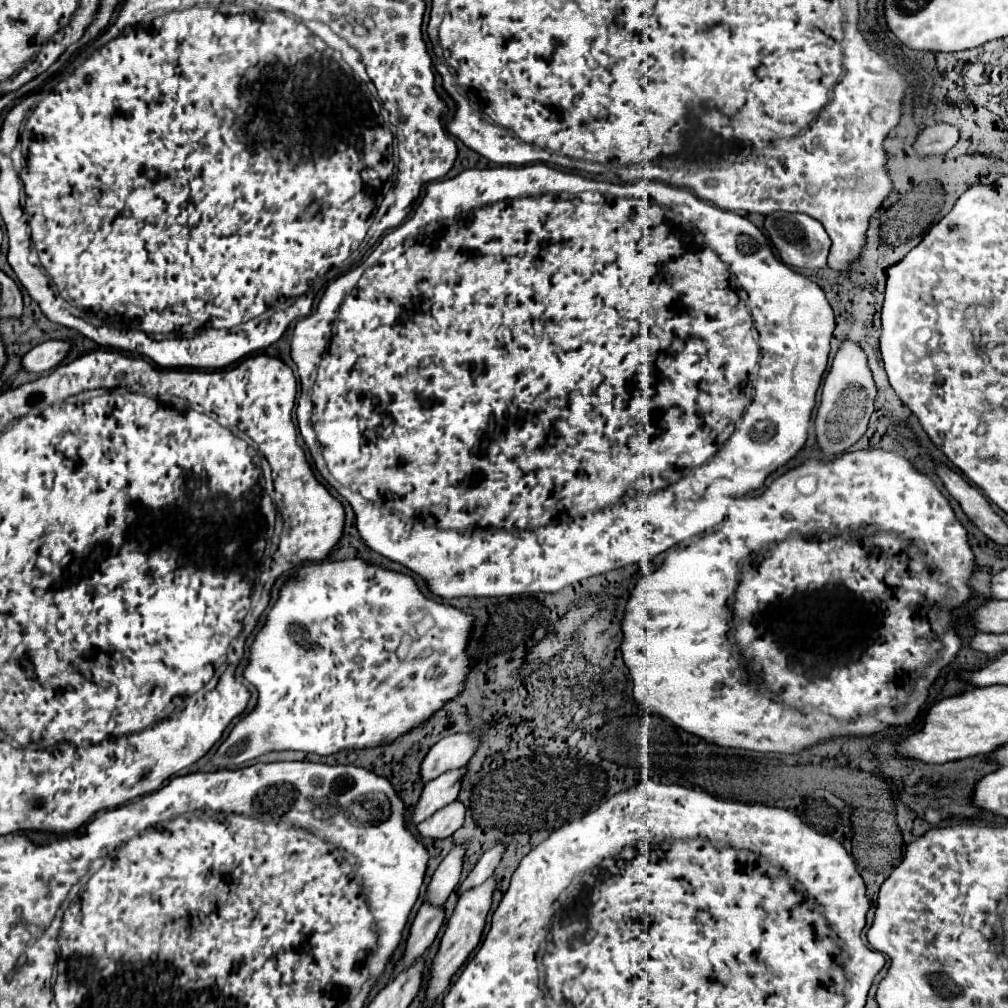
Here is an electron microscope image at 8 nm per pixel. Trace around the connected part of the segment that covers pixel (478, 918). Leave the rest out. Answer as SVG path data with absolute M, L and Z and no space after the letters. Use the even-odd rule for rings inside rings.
M491 875L491 879L483 881L483 885L477 885L473 889L467 889L467 893L461 893L459 903L447 923L447 931L441 939L441 947L439 953L433 959L433 967L431 967L431 983L427 987L427 1005L431 1005L435 1001L435 997L439 993L443 993L449 987L449 979L451 975L465 963L465 959L469 957L469 953L477 947L481 933L485 929L485 921L491 909L491 899L493 899L493 891L497 889L497 877Z

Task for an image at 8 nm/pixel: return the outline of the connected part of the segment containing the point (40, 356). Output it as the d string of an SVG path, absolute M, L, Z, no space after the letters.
M49 339L37 347L33 347L23 357L23 369L31 373L47 373L63 363L63 359L71 351L71 341L63 339Z

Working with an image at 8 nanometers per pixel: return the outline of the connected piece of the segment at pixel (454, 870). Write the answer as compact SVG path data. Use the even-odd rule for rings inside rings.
M467 843L453 845L449 855L437 867L437 871L427 887L427 901L431 901L433 905L443 905L447 901L447 897L457 889L459 877L463 871L465 849L467 849Z

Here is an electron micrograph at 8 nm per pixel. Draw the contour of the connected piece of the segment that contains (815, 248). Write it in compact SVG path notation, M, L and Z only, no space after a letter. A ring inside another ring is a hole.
M777 211L765 217L765 229L769 233L771 243L777 247L781 259L789 267L803 267L803 269L823 269L827 265L827 255L831 247L831 239L827 237L823 225L803 213L783 213Z

